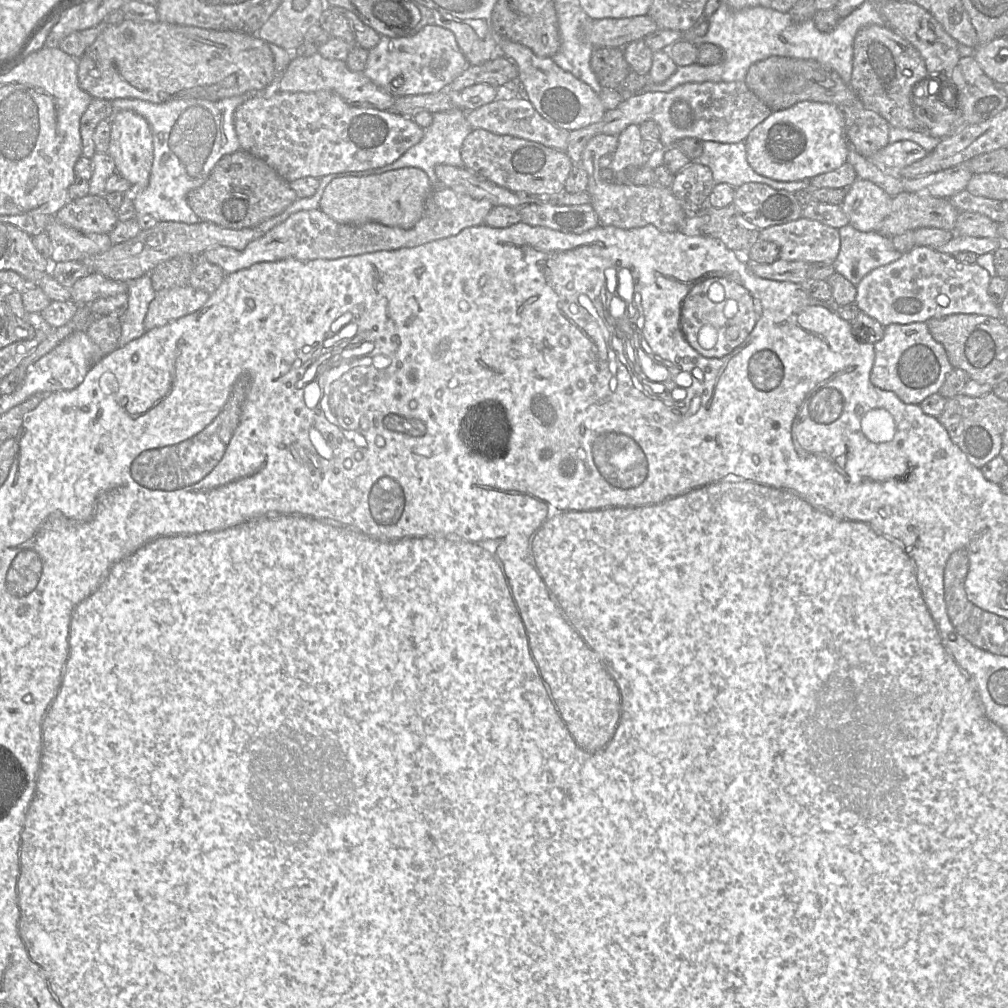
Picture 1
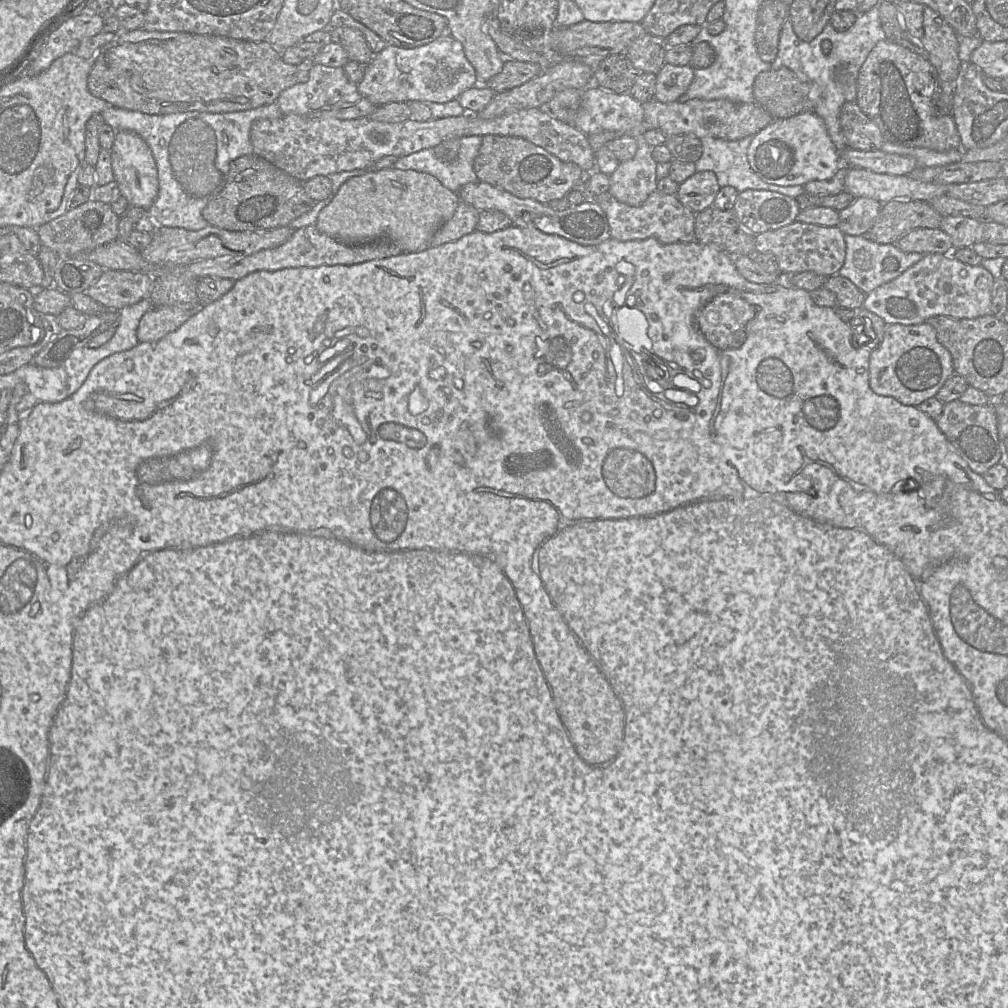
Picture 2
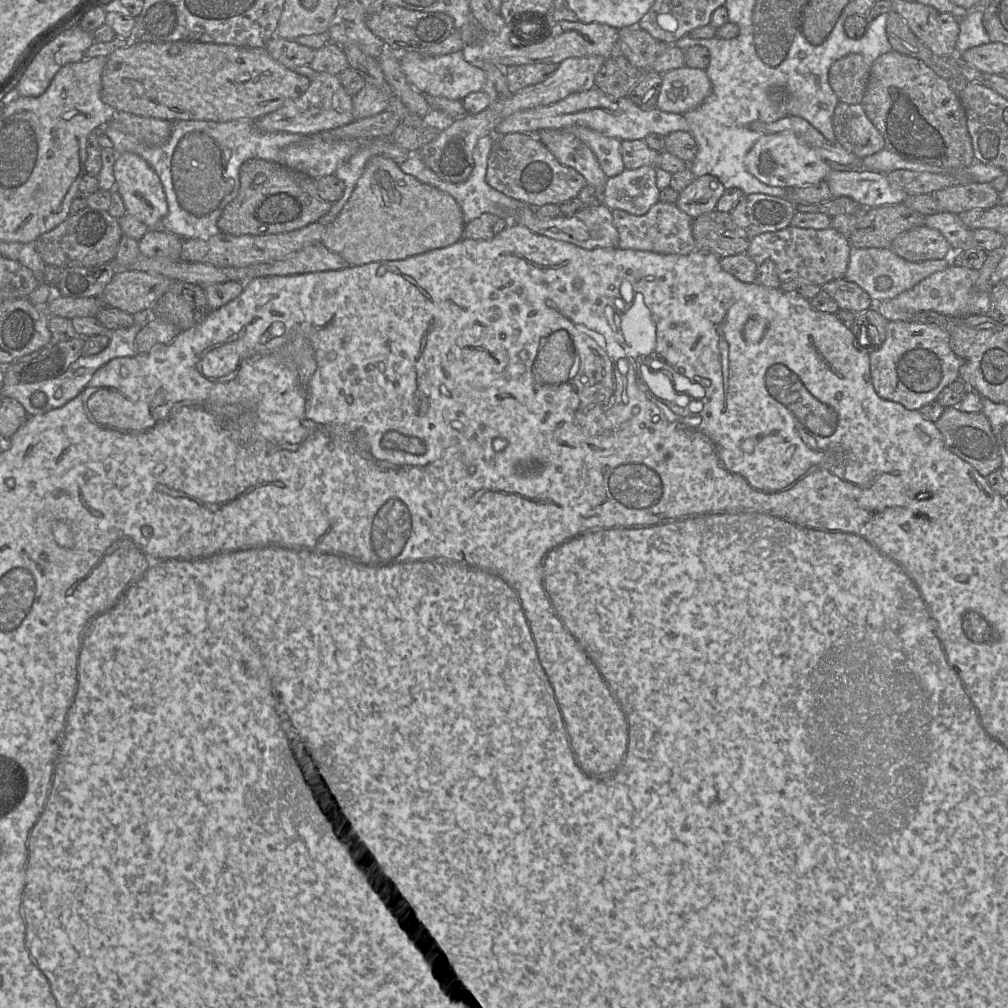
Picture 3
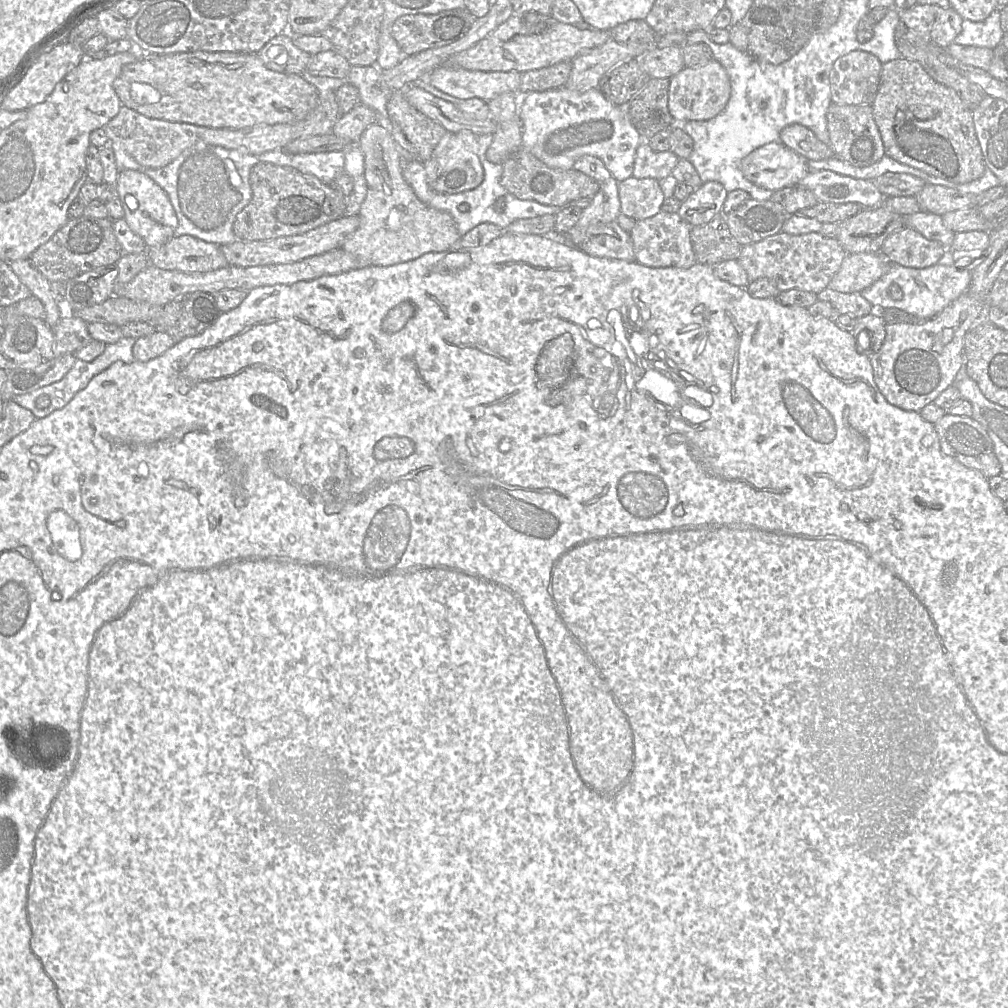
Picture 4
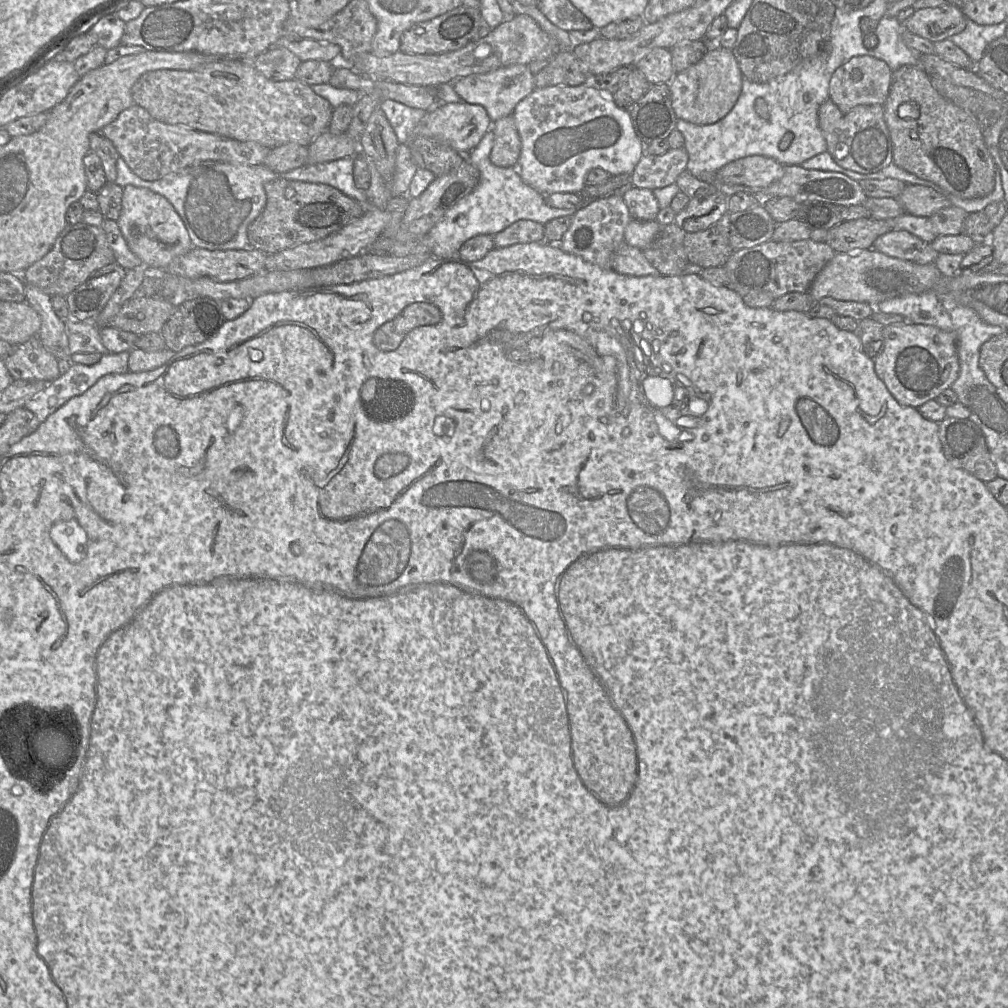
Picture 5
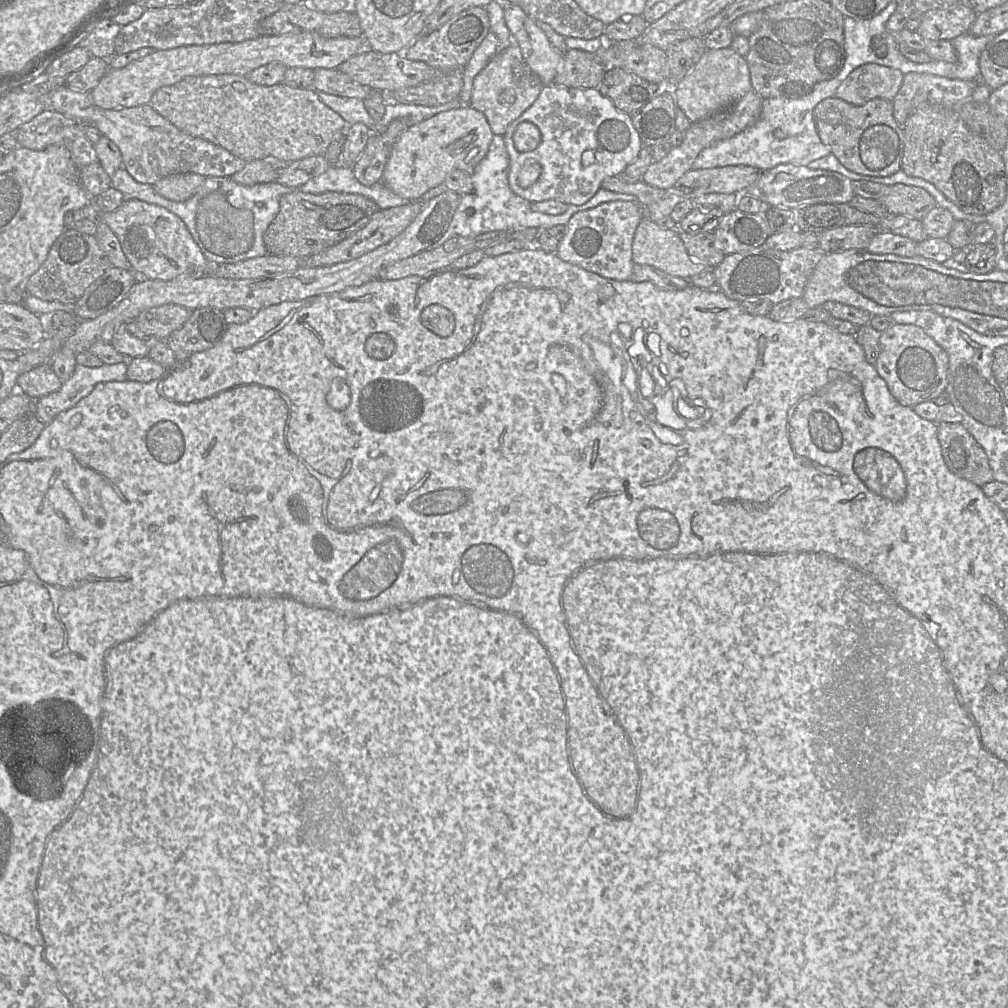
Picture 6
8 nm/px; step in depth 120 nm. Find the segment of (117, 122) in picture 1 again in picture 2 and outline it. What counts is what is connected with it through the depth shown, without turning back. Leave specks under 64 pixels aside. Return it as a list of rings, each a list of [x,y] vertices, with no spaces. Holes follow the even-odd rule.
[[[116,131],[111,151],[112,169],[122,196],[130,207],[148,210],[159,193],[158,169],[152,151],[147,143],[131,131]]]

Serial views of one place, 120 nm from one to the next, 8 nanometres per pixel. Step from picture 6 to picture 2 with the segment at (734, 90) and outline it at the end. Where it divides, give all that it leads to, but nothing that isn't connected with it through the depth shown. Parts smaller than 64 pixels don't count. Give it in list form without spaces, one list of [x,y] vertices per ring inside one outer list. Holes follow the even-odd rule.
[[[665,63],[656,75],[654,98],[663,103],[675,102],[687,91],[693,81],[694,67]]]

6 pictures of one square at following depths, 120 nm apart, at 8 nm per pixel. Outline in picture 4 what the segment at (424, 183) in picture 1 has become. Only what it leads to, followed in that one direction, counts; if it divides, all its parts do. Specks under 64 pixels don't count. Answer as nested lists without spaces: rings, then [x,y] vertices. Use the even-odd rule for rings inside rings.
[[[371,124],[360,136],[357,146],[365,159],[367,194],[358,212],[358,228],[344,241],[341,249],[356,257],[363,265],[388,266],[416,259],[429,252],[442,252],[458,246],[461,235],[452,216],[423,203],[403,175],[401,151],[387,125]]]

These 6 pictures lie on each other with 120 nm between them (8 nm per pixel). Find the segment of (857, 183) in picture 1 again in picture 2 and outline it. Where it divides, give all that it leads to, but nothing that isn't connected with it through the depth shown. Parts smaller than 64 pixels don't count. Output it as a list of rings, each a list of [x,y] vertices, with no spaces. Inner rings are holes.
[[[855,198],[851,205],[839,211],[837,227],[844,235],[864,235],[875,223],[882,205],[882,203],[872,198]]]

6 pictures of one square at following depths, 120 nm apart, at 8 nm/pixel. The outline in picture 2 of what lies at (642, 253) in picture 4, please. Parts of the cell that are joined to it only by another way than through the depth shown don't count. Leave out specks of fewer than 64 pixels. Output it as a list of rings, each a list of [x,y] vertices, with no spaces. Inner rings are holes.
[[[654,191],[640,206],[624,204],[609,192],[603,193],[593,199],[605,212],[612,239],[626,241],[642,241],[655,238],[662,244],[688,243],[695,241],[696,213],[683,205],[676,195],[663,194]]]

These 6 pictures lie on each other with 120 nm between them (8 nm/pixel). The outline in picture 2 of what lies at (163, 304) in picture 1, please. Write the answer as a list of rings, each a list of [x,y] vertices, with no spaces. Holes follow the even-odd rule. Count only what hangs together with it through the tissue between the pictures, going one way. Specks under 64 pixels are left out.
[[[177,306],[152,307],[141,318],[137,337],[138,342],[155,342],[176,331],[189,320],[197,308]]]

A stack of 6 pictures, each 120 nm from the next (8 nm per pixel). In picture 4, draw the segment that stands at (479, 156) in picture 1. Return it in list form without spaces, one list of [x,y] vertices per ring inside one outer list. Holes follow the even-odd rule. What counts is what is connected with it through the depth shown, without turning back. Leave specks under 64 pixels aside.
[[[524,147],[511,154],[502,165],[500,183],[507,192],[519,199],[534,200],[544,205],[564,207],[576,199],[593,198],[600,188],[596,180],[578,170],[547,166]]]

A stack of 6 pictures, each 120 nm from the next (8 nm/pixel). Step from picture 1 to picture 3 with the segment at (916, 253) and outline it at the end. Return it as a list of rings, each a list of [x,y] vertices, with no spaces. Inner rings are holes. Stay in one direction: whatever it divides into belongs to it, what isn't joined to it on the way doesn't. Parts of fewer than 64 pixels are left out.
[[[951,262],[946,269],[931,274],[898,296],[875,302],[872,308],[888,321],[909,321],[913,315],[921,311],[935,311],[952,317],[987,315],[990,307],[990,292],[976,288],[978,277],[978,270],[957,266]]]

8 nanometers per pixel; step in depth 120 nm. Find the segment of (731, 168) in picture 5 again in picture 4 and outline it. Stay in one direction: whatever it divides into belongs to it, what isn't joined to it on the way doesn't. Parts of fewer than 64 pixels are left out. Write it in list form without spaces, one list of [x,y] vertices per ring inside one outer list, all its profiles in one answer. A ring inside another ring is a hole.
[[[781,142],[765,144],[742,159],[743,176],[772,192],[796,186],[810,171],[807,160]]]

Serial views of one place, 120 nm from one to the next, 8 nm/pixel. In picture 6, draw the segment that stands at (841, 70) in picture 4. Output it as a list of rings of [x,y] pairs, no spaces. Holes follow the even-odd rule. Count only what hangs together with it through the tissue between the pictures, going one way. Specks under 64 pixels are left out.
[[[876,63],[862,64],[842,81],[835,96],[856,106],[875,98],[892,100],[903,78],[904,74],[898,69]]]

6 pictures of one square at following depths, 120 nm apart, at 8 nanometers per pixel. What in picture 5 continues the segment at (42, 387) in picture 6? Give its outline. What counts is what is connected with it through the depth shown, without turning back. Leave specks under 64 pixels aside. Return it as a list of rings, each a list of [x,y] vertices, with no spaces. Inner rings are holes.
[[[38,337],[15,346],[13,353],[3,360],[14,380],[50,383],[61,375],[58,359],[42,345]]]

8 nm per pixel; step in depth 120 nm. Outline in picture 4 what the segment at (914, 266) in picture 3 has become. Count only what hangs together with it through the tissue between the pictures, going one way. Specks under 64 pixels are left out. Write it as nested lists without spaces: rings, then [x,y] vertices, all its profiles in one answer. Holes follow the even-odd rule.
[[[888,263],[888,270],[884,275],[870,287],[862,290],[860,294],[871,303],[876,311],[896,308],[920,319],[930,319],[941,313],[944,308],[967,290],[971,282],[971,273],[967,270],[960,270],[955,266],[940,264],[919,269]],[[892,285],[901,289],[901,299],[895,300],[890,297],[889,289]]]

